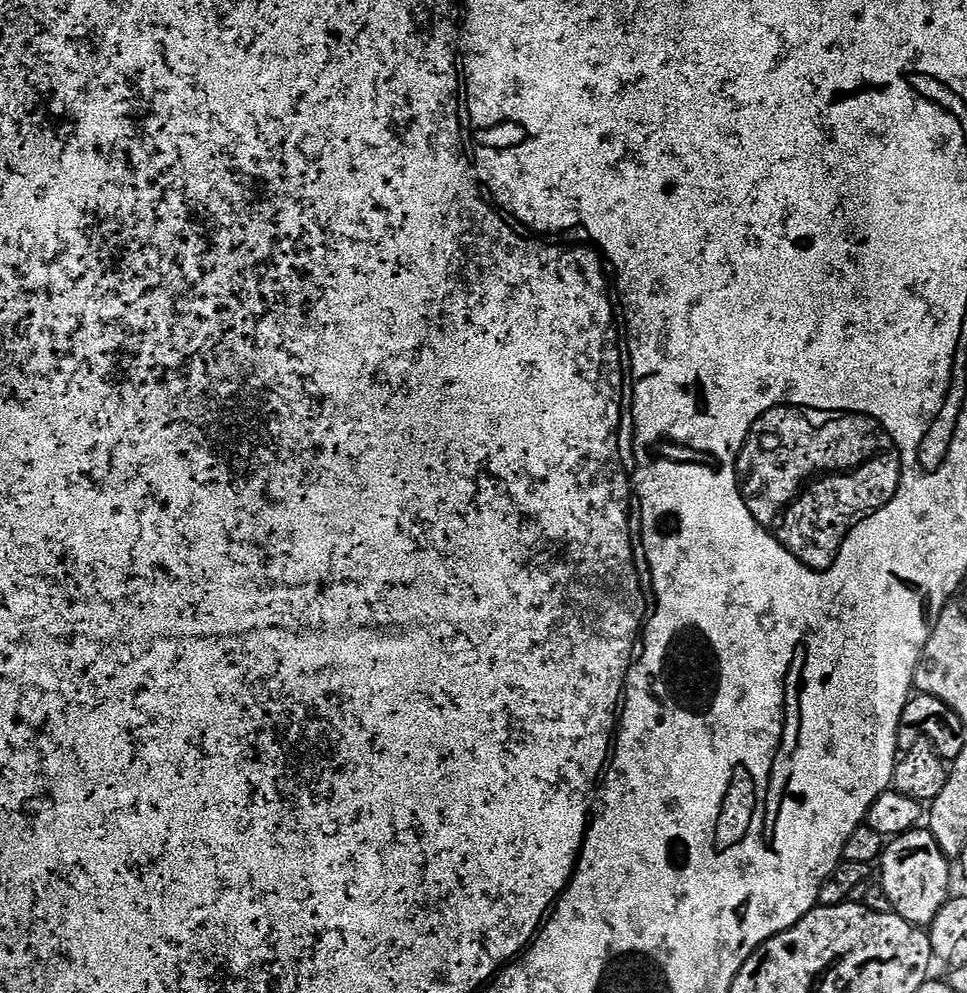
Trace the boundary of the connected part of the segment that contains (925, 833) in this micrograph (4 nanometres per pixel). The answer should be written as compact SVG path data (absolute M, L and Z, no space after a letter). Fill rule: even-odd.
M915 828L893 837L878 862L880 884L891 911L916 927L929 927L950 898L950 864L949 857L927 828Z

